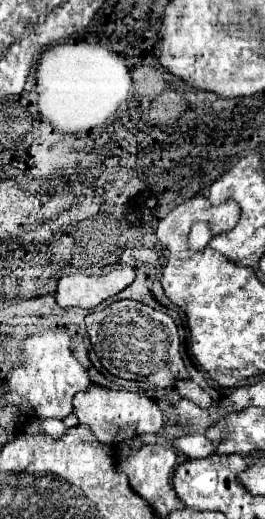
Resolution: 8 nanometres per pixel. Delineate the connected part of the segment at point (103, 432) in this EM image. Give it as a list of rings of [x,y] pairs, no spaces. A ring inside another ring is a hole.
[[[92,384],[92,390],[80,392],[74,396],[74,414],[80,424],[90,426],[96,442],[104,446],[116,446],[118,442],[124,442],[126,438],[132,438],[138,434],[156,434],[164,426],[162,410],[146,394],[124,392],[124,390],[116,392],[96,384]],[[124,426],[132,426],[134,430],[122,430]]]

